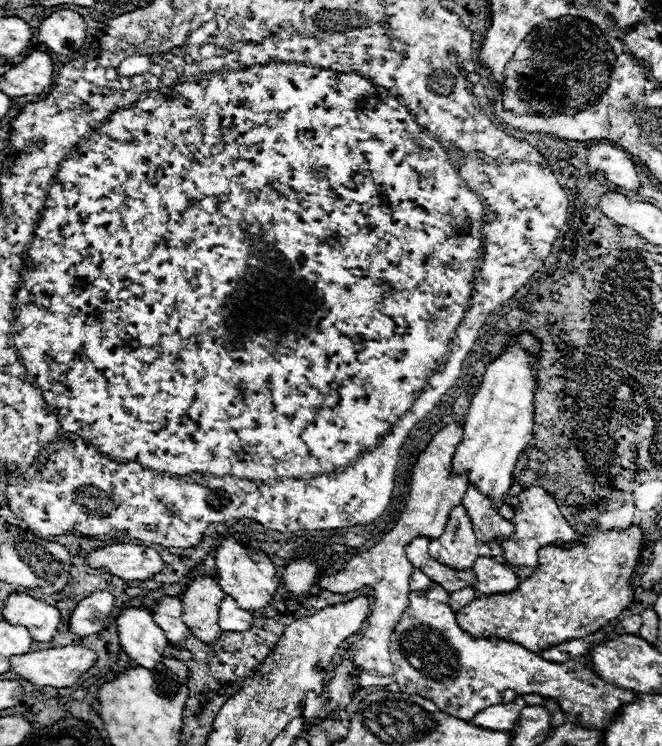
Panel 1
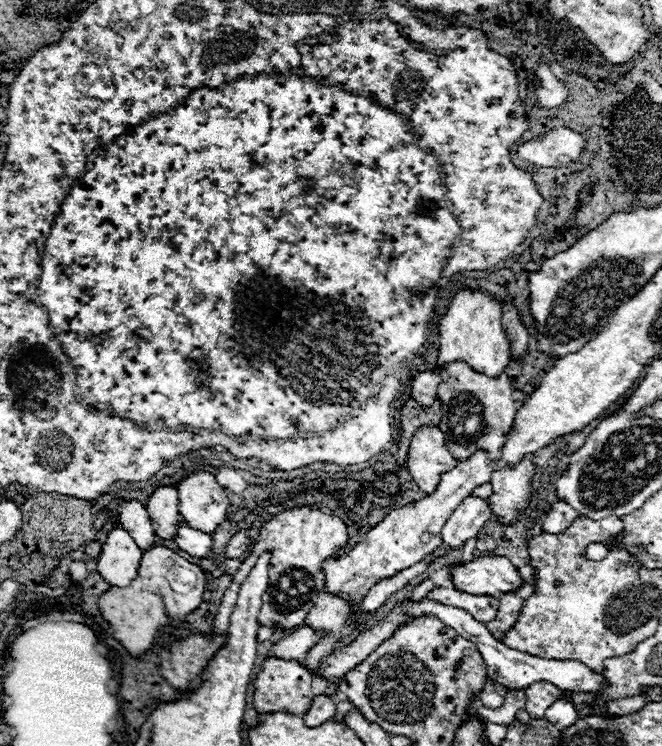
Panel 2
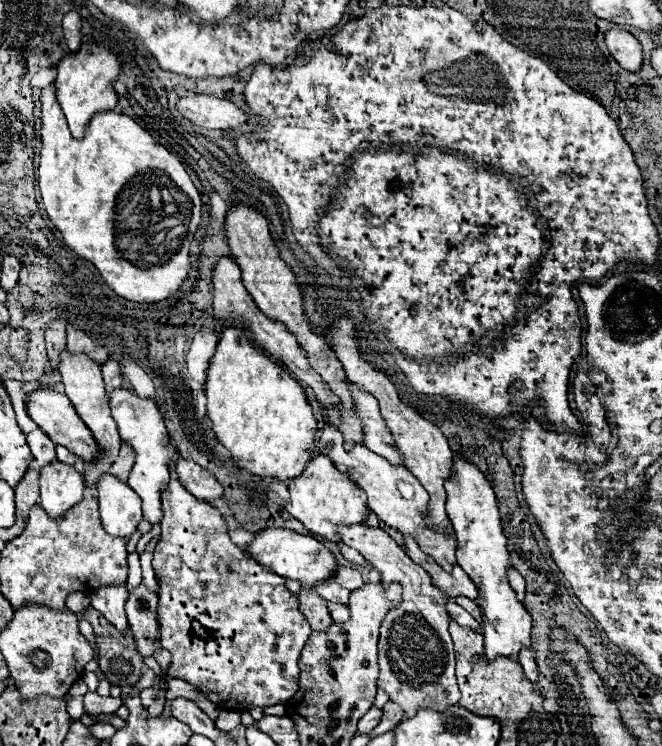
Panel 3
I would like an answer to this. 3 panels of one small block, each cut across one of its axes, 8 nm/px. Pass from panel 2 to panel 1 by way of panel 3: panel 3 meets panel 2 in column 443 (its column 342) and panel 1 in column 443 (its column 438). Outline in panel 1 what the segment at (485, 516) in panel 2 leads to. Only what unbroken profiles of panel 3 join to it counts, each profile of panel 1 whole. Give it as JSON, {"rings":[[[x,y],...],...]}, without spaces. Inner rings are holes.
{"rings":[[[434,582],[430,584],[428,590],[410,592],[410,606],[402,614],[402,620],[394,628],[392,640],[390,640],[394,676],[396,676],[400,690],[432,700],[442,712],[448,712],[450,716],[456,716],[462,720],[472,720],[480,710],[500,704],[502,692],[510,688],[516,694],[540,694],[540,696],[554,698],[560,704],[560,708],[568,714],[570,722],[578,720],[582,726],[590,726],[590,728],[608,726],[608,722],[612,722],[616,718],[620,706],[636,700],[634,692],[606,682],[600,674],[596,674],[582,660],[554,664],[554,662],[546,662],[540,654],[534,654],[514,642],[484,640],[484,638],[472,640],[466,632],[462,632],[458,628],[456,616],[448,606],[448,596],[450,594],[440,584],[434,584]]]}

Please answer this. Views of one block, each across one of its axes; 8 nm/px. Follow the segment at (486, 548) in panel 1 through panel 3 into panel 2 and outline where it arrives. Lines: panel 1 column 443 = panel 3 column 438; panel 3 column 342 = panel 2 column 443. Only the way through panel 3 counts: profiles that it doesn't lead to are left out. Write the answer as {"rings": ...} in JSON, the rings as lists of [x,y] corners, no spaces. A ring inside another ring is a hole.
{"rings":[[[438,426],[418,430],[410,442],[408,470],[418,488],[426,494],[436,490],[442,472],[456,466],[456,460],[450,456],[444,444],[444,434],[438,430]]]}

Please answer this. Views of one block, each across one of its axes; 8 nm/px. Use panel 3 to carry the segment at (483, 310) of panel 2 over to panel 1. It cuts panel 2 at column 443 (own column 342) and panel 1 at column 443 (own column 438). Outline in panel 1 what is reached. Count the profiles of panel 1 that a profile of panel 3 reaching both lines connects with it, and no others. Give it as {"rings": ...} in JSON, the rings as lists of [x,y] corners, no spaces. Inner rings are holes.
{"rings":[[[456,424],[446,426],[440,430],[432,442],[426,446],[426,450],[418,456],[418,462],[412,470],[412,482],[408,492],[408,502],[396,522],[396,526],[370,550],[366,550],[360,556],[354,556],[344,570],[340,570],[334,576],[326,576],[320,580],[320,588],[334,592],[334,594],[348,594],[354,590],[368,588],[372,592],[372,612],[366,618],[368,624],[364,624],[362,638],[358,640],[358,646],[350,650],[350,662],[342,662],[334,668],[334,676],[324,682],[324,694],[308,694],[304,702],[304,720],[318,718],[326,720],[332,712],[342,712],[354,698],[354,694],[368,686],[390,686],[396,682],[394,678],[394,666],[390,662],[390,634],[400,622],[404,610],[408,608],[408,582],[412,576],[412,564],[406,558],[404,546],[408,546],[414,538],[426,536],[428,540],[440,538],[440,534],[446,528],[450,510],[462,502],[464,490],[466,490],[466,476],[452,476],[452,456],[456,452],[456,446],[462,438],[462,428]],[[352,676],[358,676],[352,680]]]}

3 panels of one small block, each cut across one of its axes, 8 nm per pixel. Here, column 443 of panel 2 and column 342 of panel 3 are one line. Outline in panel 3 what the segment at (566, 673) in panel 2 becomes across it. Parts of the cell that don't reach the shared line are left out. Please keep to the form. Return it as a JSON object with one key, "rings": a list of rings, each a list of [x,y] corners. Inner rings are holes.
{"rings":[[[328,602],[328,610],[330,610],[330,616],[334,618],[334,622],[348,620],[348,606],[336,604],[336,602]]]}

